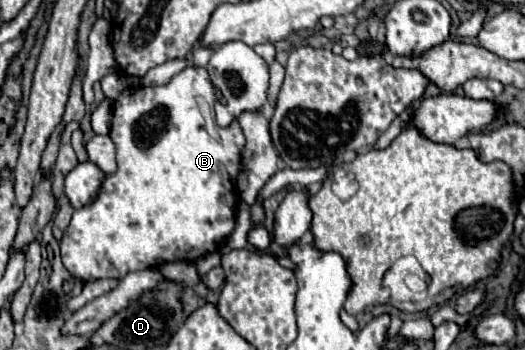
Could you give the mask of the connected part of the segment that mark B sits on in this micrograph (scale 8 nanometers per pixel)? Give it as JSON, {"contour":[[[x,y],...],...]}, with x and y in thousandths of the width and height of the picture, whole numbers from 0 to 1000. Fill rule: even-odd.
{"contour":[[[366,180],[358,191],[350,191],[339,214],[331,214],[316,243],[244,249],[240,260],[232,260],[232,271],[217,289],[217,340],[213,340],[213,363],[210,363],[210,397],[221,414],[225,483],[217,489],[217,500],[198,500],[190,546],[175,569],[171,586],[160,586],[156,597],[141,603],[137,631],[114,689],[118,751],[133,774],[137,791],[156,797],[160,809],[183,803],[183,797],[232,797],[248,774],[290,769],[290,763],[305,763],[324,746],[373,746],[373,740],[389,734],[392,723],[415,717],[430,694],[430,677],[446,660],[446,643],[450,643],[450,586],[457,569],[450,511],[453,511],[453,483],[457,483],[457,437],[469,414],[469,397],[465,397],[465,380],[450,346],[446,346],[446,357],[415,363],[411,329],[408,329],[411,294],[423,294],[423,271],[415,266],[415,254],[408,254],[408,237],[400,231],[396,203],[389,191],[370,191]]]}

